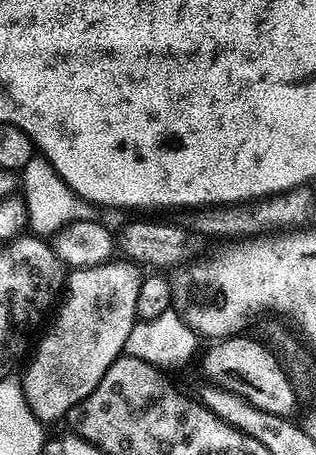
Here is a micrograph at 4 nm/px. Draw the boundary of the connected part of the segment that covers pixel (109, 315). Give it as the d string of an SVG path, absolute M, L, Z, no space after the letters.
M109 260L100 266L86 266L76 268L67 275L66 293L59 303L60 315L52 322L52 327L44 334L40 343L35 343L28 367L24 370L22 385L24 388L24 402L30 404L30 412L42 424L67 419L68 413L79 404L102 380L106 368L110 368L114 351L112 351L112 334L124 336L138 321L135 314L135 298L138 296L142 281L142 270L135 262L127 260Z

